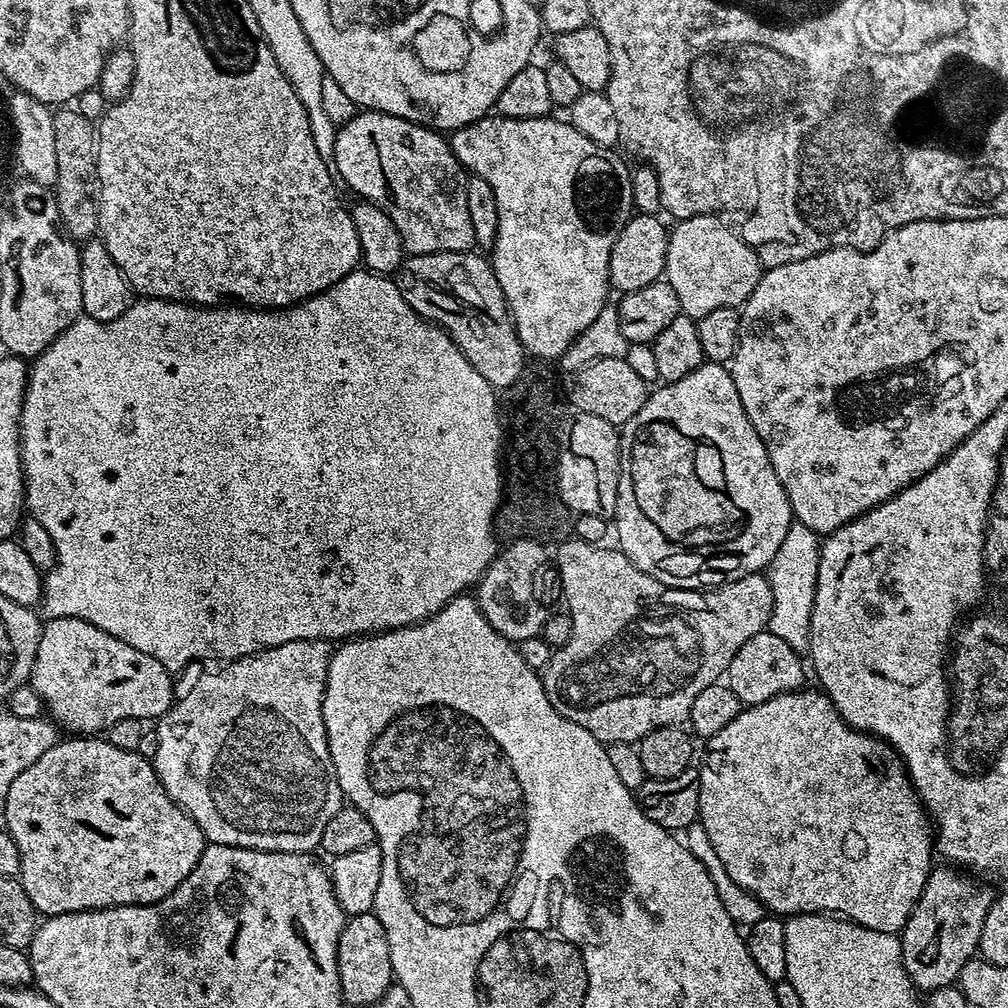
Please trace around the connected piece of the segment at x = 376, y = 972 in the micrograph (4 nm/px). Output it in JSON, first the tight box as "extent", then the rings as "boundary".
{"extent":[338,911,394,1006],"boundary":[[[375,911],[345,919],[344,929],[338,938],[338,978],[345,1001],[349,1005],[360,1006],[378,1002],[378,998],[382,998],[394,983],[386,930],[382,930],[382,922],[378,922]]]}

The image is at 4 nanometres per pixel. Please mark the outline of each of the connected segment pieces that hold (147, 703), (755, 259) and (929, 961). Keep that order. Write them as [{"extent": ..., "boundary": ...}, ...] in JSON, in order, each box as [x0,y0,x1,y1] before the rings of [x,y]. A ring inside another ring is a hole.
[{"extent":[30,616,174,734],"boundary":[[[53,616],[40,629],[38,654],[34,658],[30,683],[42,698],[47,715],[63,731],[64,728],[68,731],[65,733],[104,734],[110,726],[114,726],[114,722],[122,722],[122,718],[155,722],[165,716],[174,703],[172,680],[173,673],[168,672],[158,658],[150,658],[150,654],[134,650],[134,646],[122,642],[122,638],[114,638],[114,634],[98,630],[98,626],[82,618]]]},{"extent":[663,214,762,321],"boundary":[[[716,214],[679,221],[668,234],[663,279],[678,294],[681,313],[700,321],[710,310],[739,309],[758,286],[762,265],[757,249],[751,248],[736,232],[731,232]]]},{"extent":[898,867,994,994],"boundary":[[[933,867],[906,926],[898,933],[906,974],[912,980],[912,987],[924,994],[934,992],[940,987],[955,985],[959,981],[962,966],[966,966],[966,962],[970,962],[977,955],[982,938],[982,926],[986,922],[986,914],[994,899],[994,891],[992,892],[990,885],[971,880],[966,874],[968,872],[959,867],[944,867],[948,868]]]}]

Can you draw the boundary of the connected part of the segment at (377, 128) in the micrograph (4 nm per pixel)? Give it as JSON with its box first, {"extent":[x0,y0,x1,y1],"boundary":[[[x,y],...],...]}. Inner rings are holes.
{"extent":[334,110,476,256],"boundary":[[[367,110],[357,111],[354,118],[350,118],[350,122],[339,125],[336,130],[337,140],[334,142],[334,172],[341,181],[345,180],[354,191],[357,197],[363,198],[367,203],[377,204],[382,210],[386,210],[386,214],[390,214],[390,218],[394,222],[394,226],[398,226],[398,234],[404,243],[405,253],[421,256],[422,254],[430,254],[431,252],[470,252],[473,251],[476,239],[474,238],[474,225],[470,223],[470,209],[466,206],[466,186],[468,185],[468,176],[465,169],[461,168],[458,158],[452,152],[451,143],[447,139],[444,140],[439,131],[434,128],[423,128],[421,124],[415,124],[409,120],[398,118],[394,114],[386,114],[385,112],[370,112]]]}

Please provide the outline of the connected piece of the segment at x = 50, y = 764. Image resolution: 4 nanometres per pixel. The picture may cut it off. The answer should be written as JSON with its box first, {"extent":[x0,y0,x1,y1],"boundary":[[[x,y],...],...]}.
{"extent":[3,738,206,918],"boundary":[[[106,738],[64,739],[50,746],[50,750],[46,750],[46,754],[42,754],[42,758],[34,762],[34,766],[26,766],[26,770],[22,770],[18,778],[14,778],[14,786],[10,786],[10,794],[6,794],[6,822],[3,827],[12,835],[14,842],[18,842],[20,855],[18,879],[20,885],[26,890],[30,902],[36,907],[37,913],[47,918],[71,912],[89,912],[99,908],[153,904],[166,898],[188,877],[190,870],[198,866],[198,858],[202,858],[206,847],[202,830],[172,801],[170,794],[166,794],[162,782],[156,777],[156,769],[153,768],[151,759],[140,756],[136,751],[118,750],[118,746],[114,746]]]}

